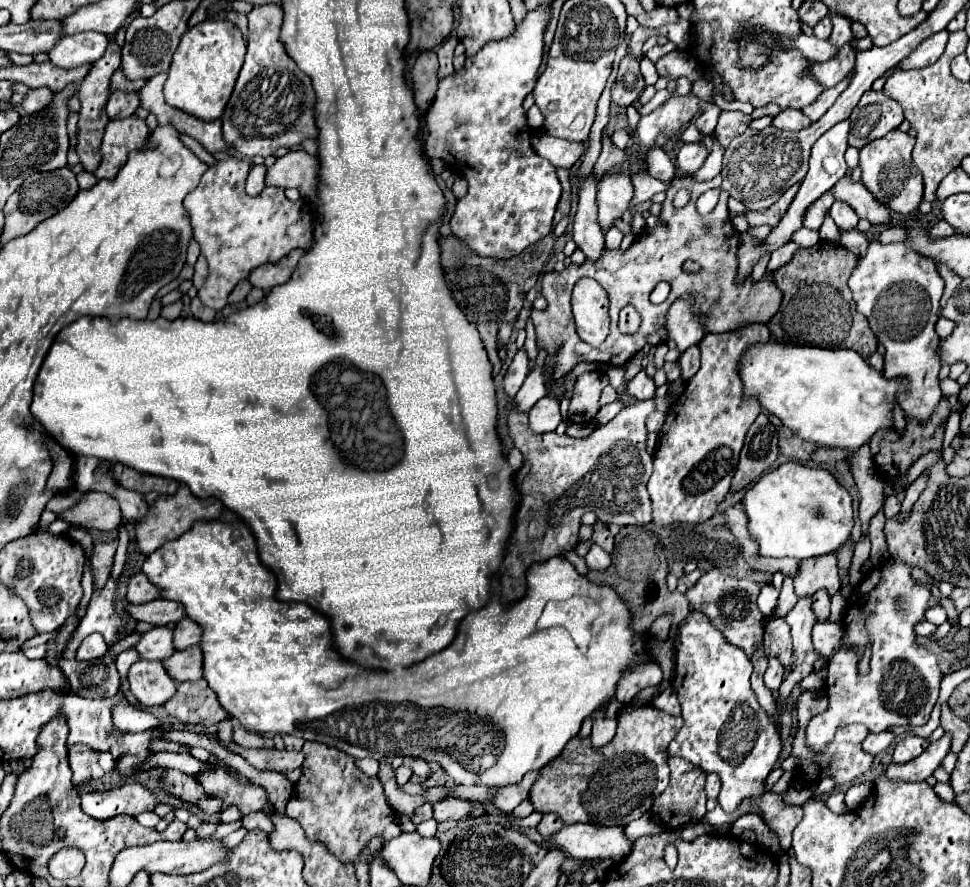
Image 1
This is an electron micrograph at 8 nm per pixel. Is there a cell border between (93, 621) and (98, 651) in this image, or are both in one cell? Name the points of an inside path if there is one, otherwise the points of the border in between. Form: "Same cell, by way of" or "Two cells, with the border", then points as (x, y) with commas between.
Two cells, with the border (75, 659), (77, 649), (80, 647), (82, 640), (90, 636), (90, 634), (101, 634), (104, 637), (104, 640), (107, 642), (107, 645), (109, 645)

